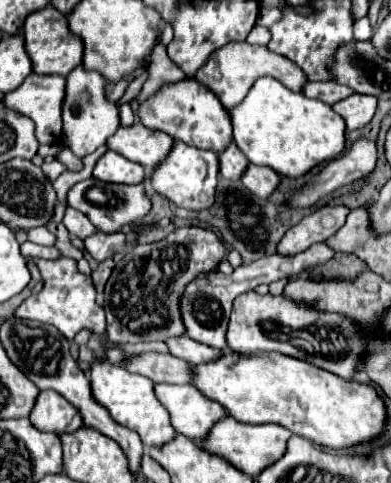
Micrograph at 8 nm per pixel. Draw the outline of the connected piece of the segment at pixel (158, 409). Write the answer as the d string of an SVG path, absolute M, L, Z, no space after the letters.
M97 360L89 368L89 380L91 380L93 400L97 400L97 404L107 408L107 412L117 424L135 430L145 446L163 446L175 438L175 428L171 426L169 412L155 398L153 382L149 378L127 372L125 368L115 366L107 360L101 360L101 362Z

